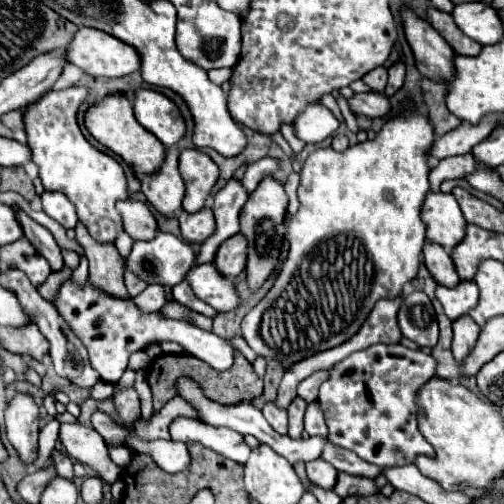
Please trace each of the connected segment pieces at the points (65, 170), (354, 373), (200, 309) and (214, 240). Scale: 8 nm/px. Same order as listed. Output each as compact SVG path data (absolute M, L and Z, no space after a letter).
M67 87L63 91L49 91L25 113L27 145L33 163L39 167L39 179L45 191L63 193L77 209L79 221L87 227L89 235L99 243L115 243L123 231L123 221L115 209L117 201L129 199L127 179L123 167L109 155L95 149L77 125L77 109L87 97L85 87Z
M371 345L335 363L333 369L327 369L329 377L319 389L319 405L329 427L329 439L339 447L357 453L367 463L379 467L409 465L415 461L417 455L433 455L433 447L417 429L417 419L423 413L417 403L417 391L423 387L425 381L435 377L435 367L437 361L431 355L407 349L403 345Z
M183 279L181 283L177 283L177 287L173 287L173 297L175 297L177 303L181 303L181 305L185 305L187 309L191 309L191 311L195 311L195 313L201 313L201 315L205 315L205 317L209 317L209 319L213 319L213 315L217 315L217 311L215 311L211 305L199 301L199 299L193 295L193 289L189 287L187 279Z
M231 179L217 195L215 195L215 205L213 205L213 213L215 213L215 231L213 235L201 243L201 251L197 257L195 265L201 263L213 263L215 261L215 253L219 249L219 245L229 239L231 235L239 233L239 211L247 201L247 191L243 189L243 185L235 179Z

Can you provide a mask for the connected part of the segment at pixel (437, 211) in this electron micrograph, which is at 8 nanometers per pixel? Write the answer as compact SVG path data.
M429 191L421 207L421 219L427 227L427 239L447 251L451 251L465 237L467 221L463 219L459 203L451 193L445 195Z

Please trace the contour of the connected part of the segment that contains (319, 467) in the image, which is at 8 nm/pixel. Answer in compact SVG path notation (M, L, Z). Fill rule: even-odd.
M315 459L315 461L307 463L305 469L307 469L307 477L309 477L311 483L315 483L323 489L333 489L335 487L337 471L329 463L325 463L323 459Z

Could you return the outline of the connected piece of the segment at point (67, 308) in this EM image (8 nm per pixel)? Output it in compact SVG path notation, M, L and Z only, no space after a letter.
M67 281L59 291L55 307L59 315L69 323L73 333L87 347L93 369L101 375L103 381L113 385L121 379L123 371L127 369L129 355L135 351L141 351L153 339L157 339L159 343L163 341L179 343L181 347L189 349L197 359L209 363L209 367L213 367L215 371L227 371L235 359L235 347L231 345L231 341L219 339L215 333L203 331L197 325L191 325L179 319L165 319L159 313L145 315L135 307L131 299L129 301L113 299L101 291L95 291L91 283L87 283L85 287L79 287L73 281Z

